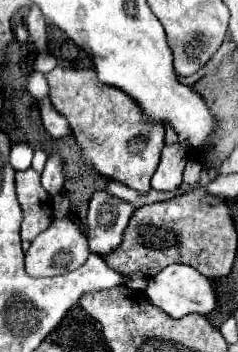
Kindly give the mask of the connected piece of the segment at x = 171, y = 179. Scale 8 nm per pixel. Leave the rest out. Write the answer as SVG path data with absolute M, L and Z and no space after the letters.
M181 144L165 146L161 152L161 162L153 174L151 186L155 190L175 190L181 184L181 174L187 162L187 152Z

